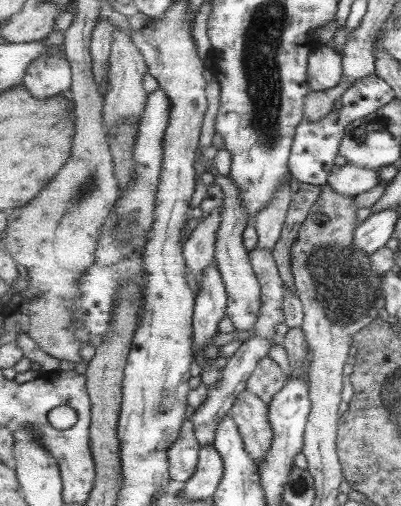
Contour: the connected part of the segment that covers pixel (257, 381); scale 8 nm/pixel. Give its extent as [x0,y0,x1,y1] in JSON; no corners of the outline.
[247,357,288,404]

